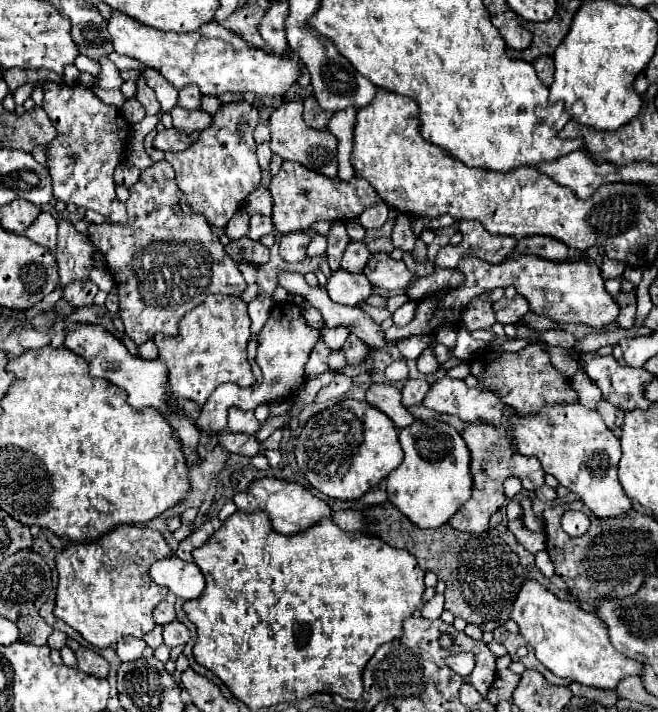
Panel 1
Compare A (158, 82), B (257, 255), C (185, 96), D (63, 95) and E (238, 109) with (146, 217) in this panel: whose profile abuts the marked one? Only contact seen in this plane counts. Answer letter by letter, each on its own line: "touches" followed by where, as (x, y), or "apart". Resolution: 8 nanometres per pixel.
A: apart
B: touches (229, 254)
C: apart
D: touches (126, 219)
E: touches (176, 181)

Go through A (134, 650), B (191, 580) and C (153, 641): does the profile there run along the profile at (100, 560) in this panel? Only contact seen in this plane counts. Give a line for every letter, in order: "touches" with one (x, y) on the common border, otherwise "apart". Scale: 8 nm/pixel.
A: touches (127, 635)
B: touches (150, 575)
C: touches (149, 630)

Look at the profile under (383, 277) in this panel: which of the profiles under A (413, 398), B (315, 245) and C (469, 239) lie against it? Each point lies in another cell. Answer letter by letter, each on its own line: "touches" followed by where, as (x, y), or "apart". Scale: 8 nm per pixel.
A: apart
B: apart
C: apart

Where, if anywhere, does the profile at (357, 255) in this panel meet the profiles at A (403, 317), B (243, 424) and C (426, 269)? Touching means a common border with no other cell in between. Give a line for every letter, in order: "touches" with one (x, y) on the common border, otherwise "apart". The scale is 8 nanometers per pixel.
A: apart
B: apart
C: apart

